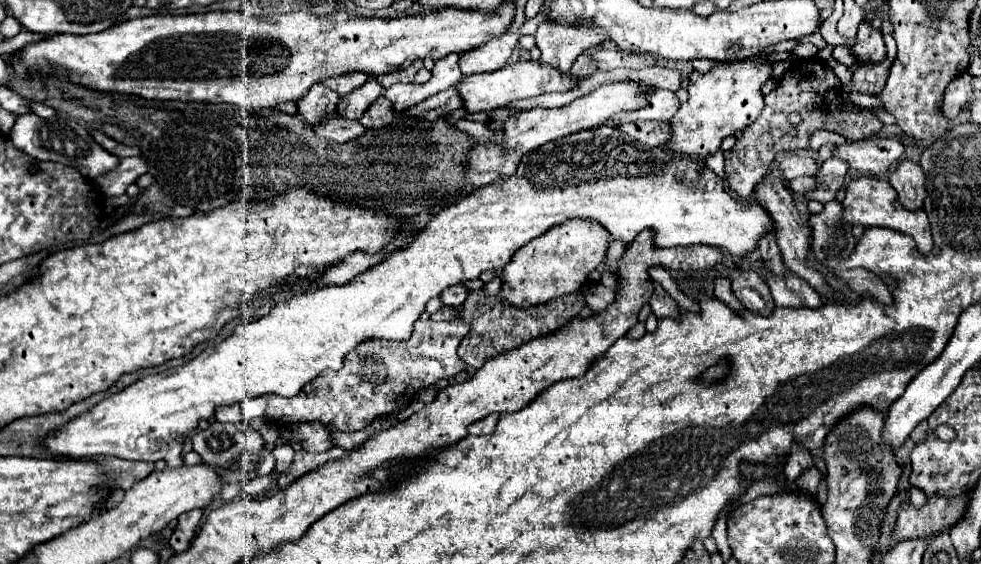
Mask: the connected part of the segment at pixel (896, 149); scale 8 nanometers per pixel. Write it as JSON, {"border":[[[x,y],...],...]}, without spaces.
{"border":[[[869,138],[837,146],[833,156],[843,158],[853,170],[867,174],[889,172],[903,156],[905,146],[895,138]]]}

